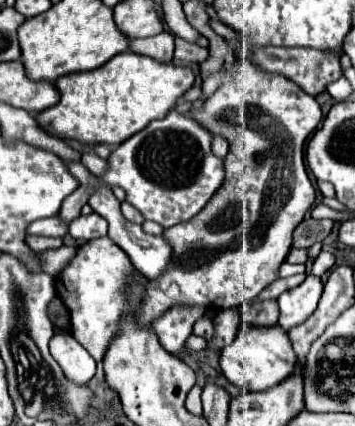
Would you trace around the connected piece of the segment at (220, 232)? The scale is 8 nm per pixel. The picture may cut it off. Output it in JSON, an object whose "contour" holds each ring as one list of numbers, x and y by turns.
{"contour":[[250,58,226,62,224,68,234,80,206,98,202,108,190,112,190,118,202,124,210,134,228,140,230,152,224,158,226,178,210,204,194,216,194,220,164,230,164,238,172,244,174,256,166,272,154,282,148,282,144,302,138,310,138,322,146,326,170,308,200,306,206,310,224,310,254,300,268,284,280,278,278,270,292,248,292,234,314,204,314,186,304,166,304,144,322,120,320,104,292,80,258,70]]}

